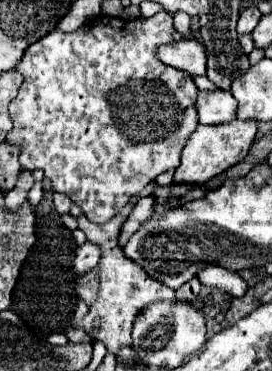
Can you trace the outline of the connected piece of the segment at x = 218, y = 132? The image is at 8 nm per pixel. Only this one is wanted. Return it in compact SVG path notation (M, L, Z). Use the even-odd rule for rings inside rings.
M240 121L224 123L224 125L198 125L196 131L190 135L182 149L182 163L174 171L174 183L206 183L216 175L224 173L226 169L240 163L246 155L256 137L256 121Z

